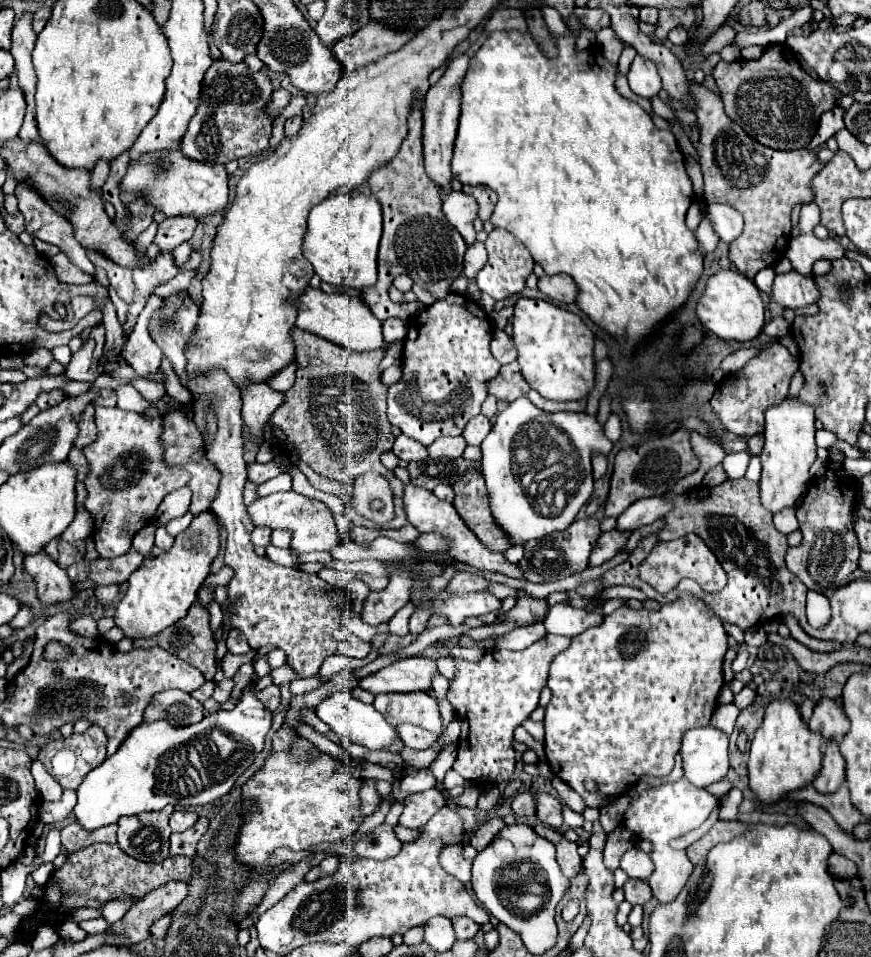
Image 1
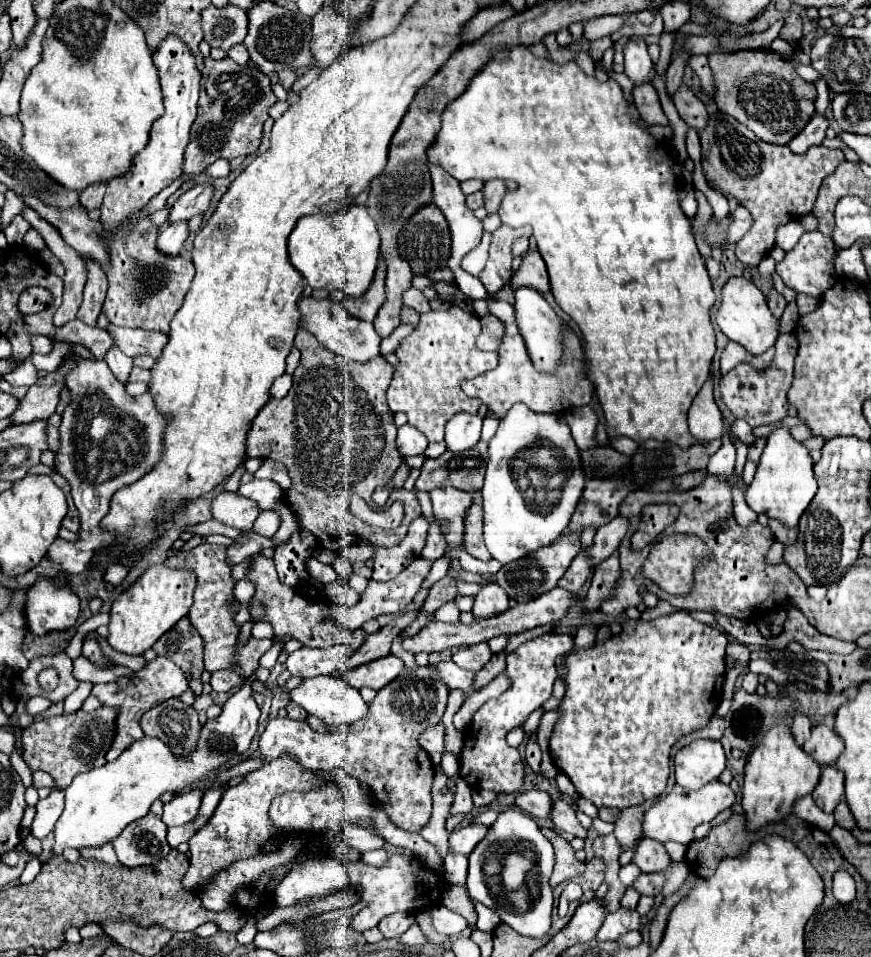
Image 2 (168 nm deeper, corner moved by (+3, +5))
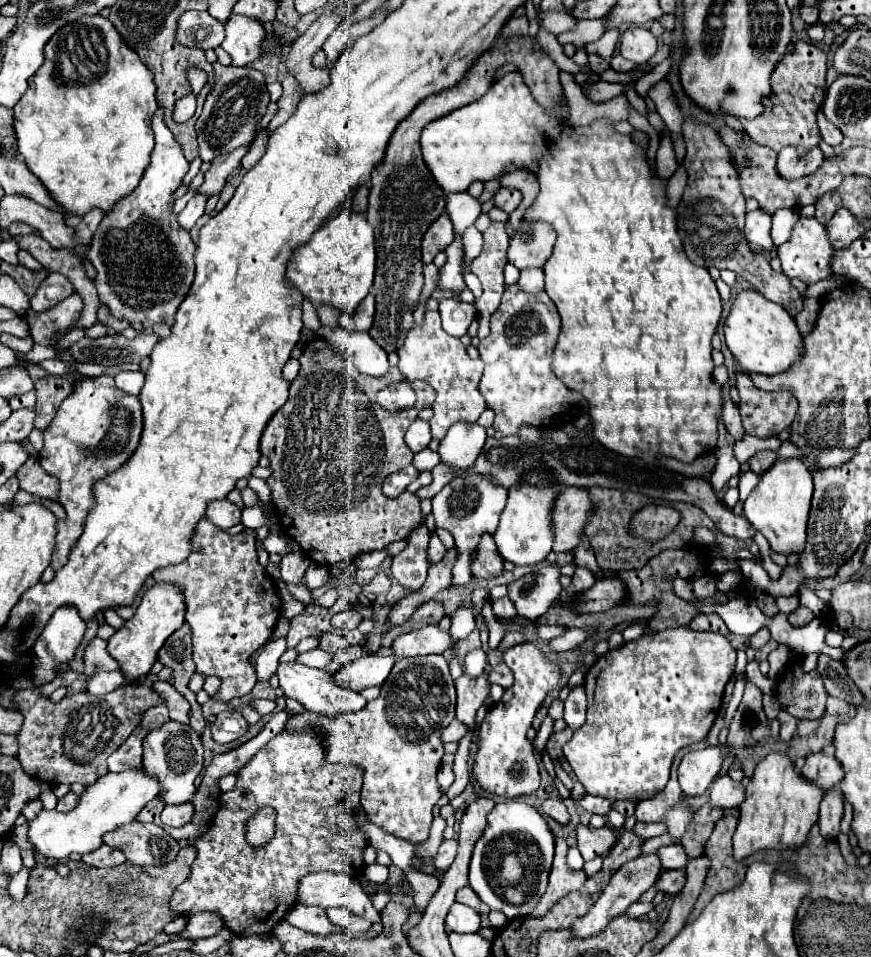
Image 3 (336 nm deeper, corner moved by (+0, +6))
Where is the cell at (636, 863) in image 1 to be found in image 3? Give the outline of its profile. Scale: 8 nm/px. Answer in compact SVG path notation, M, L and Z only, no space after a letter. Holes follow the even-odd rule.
M674 844L674 846L662 846L658 850L658 854L662 858L662 866L668 864L666 868L684 868L686 862L688 862L688 854L678 844Z

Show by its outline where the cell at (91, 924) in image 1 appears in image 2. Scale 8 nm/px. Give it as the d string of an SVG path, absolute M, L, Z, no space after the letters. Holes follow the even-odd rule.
M88 923L82 928L80 928L79 931L82 939L88 939L88 938L97 937L97 936L102 937L106 935L102 927L96 923Z

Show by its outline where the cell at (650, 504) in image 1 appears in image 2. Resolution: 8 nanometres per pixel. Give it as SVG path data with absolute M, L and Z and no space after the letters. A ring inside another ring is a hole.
M617 515L611 523L597 529L595 541L591 545L591 559L595 559L595 565L599 565L605 557L609 557L623 541L629 527L629 519L623 515Z

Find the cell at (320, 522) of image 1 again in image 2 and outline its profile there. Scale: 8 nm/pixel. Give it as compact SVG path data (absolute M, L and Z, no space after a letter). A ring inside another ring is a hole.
M223 491L219 497L213 499L211 505L213 511L213 519L241 529L241 531L249 531L257 519L257 515L261 513L259 505L253 499L247 499L239 493L231 493L231 491Z

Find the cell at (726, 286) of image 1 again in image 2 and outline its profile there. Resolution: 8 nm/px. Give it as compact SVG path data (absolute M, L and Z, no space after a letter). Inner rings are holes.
M731 277L723 287L723 297L719 307L715 309L715 319L719 329L731 339L743 345L749 353L765 353L769 347L775 345L779 337L779 321L771 315L767 307L765 295L745 277Z

